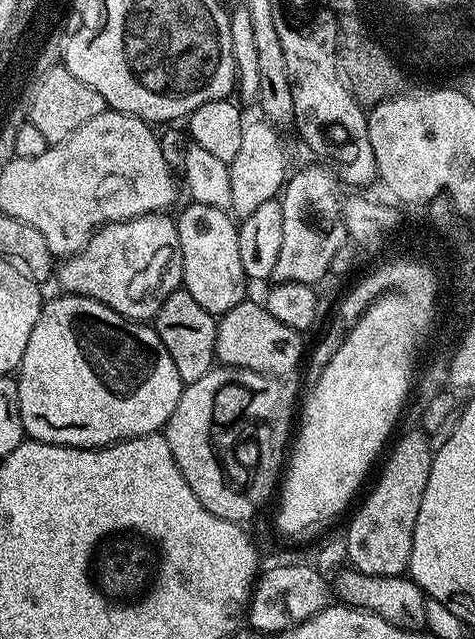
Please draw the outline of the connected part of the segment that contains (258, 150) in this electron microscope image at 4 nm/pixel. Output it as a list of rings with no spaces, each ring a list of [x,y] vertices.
[[[250,119],[243,130],[243,138],[235,158],[228,164],[231,174],[231,209],[237,218],[250,216],[263,202],[278,199],[287,179],[285,167],[289,164],[289,156],[285,153],[285,144],[281,141],[282,133],[264,119]]]

